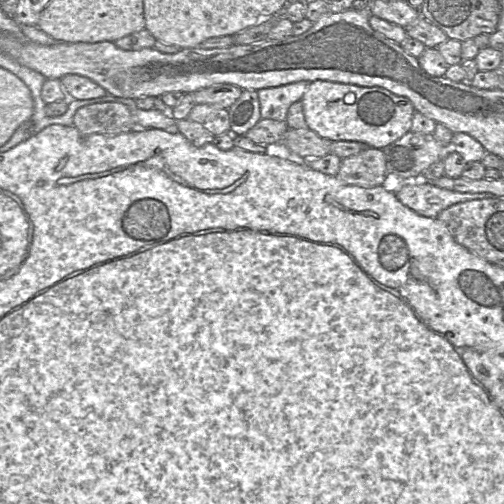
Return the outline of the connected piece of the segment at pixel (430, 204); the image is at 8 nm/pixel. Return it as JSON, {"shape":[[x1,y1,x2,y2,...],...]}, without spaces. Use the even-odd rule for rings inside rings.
{"shape":[[425,180,407,182,394,192,397,199,425,217,436,218,447,207,474,199,492,198,490,192,457,192,437,187]]}

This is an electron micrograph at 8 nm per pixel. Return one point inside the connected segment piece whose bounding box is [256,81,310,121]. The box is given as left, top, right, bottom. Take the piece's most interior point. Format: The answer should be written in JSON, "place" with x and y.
{"place":[274,101]}

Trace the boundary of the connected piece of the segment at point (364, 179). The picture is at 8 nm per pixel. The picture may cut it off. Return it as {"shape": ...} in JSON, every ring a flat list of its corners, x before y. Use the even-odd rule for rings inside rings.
{"shape":[[365,147,359,153,341,159,336,177,351,185,382,186,387,176,386,160,381,148]]}

